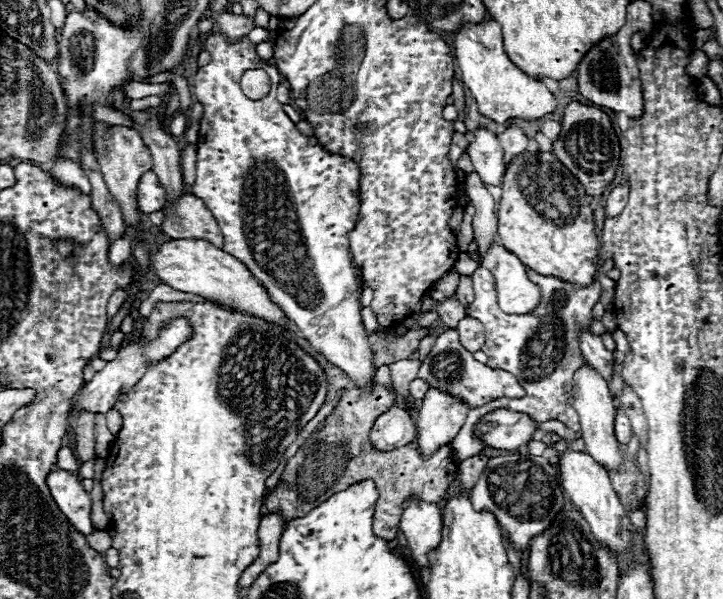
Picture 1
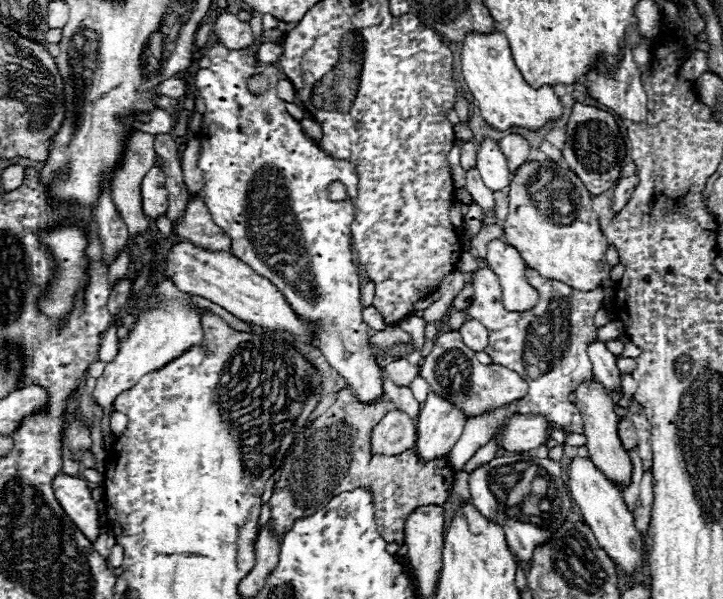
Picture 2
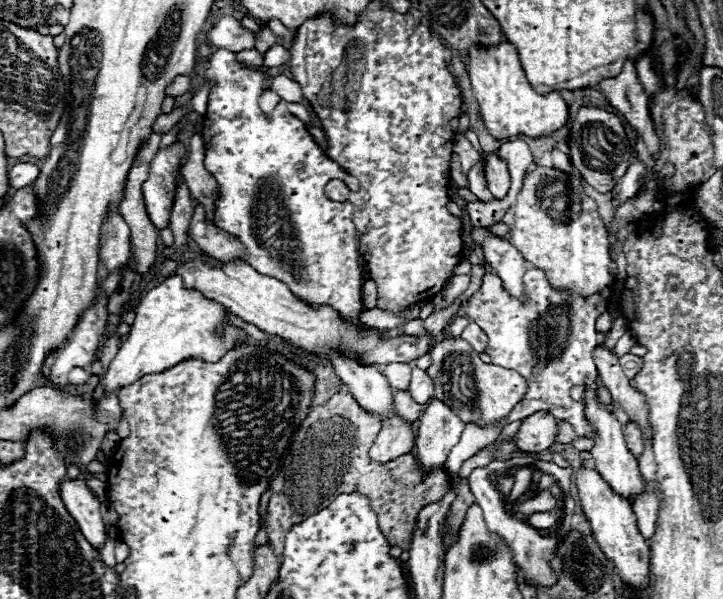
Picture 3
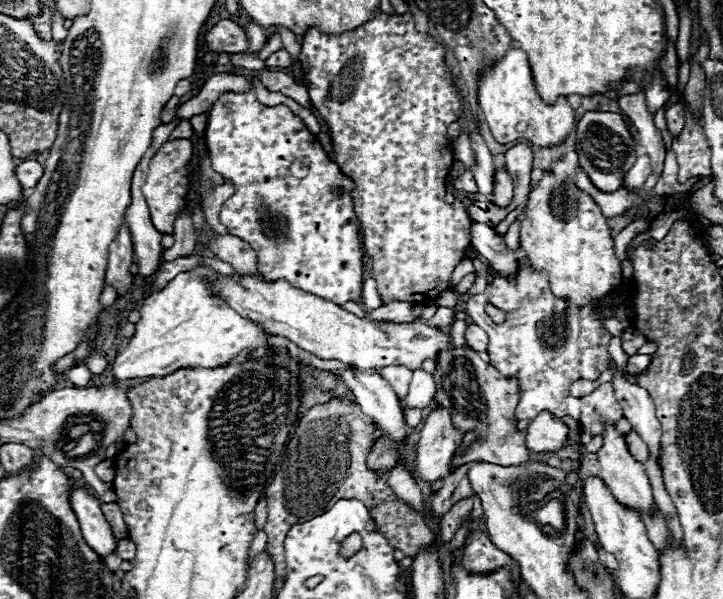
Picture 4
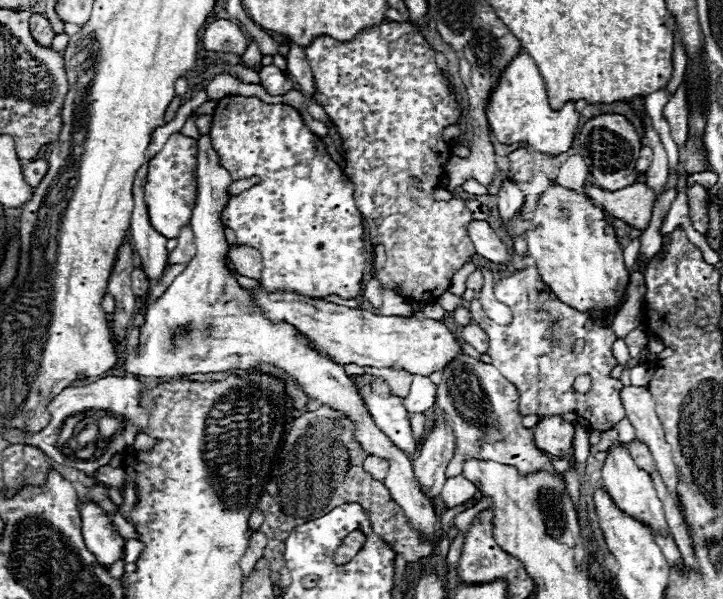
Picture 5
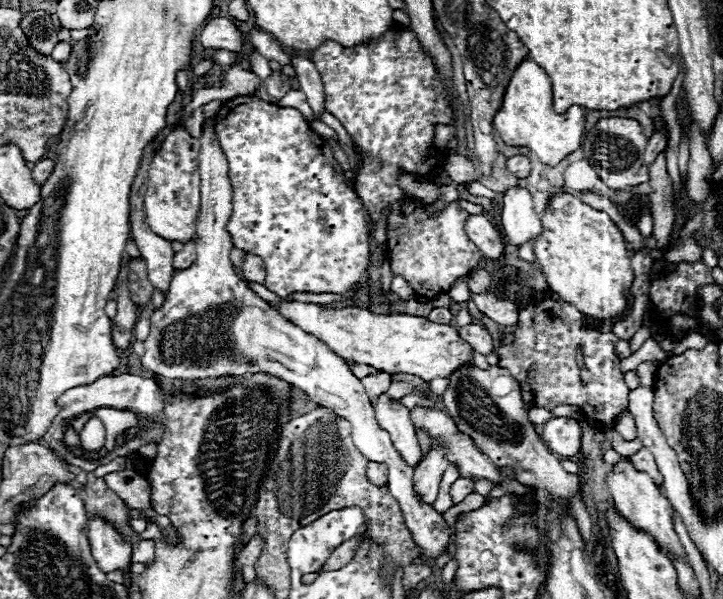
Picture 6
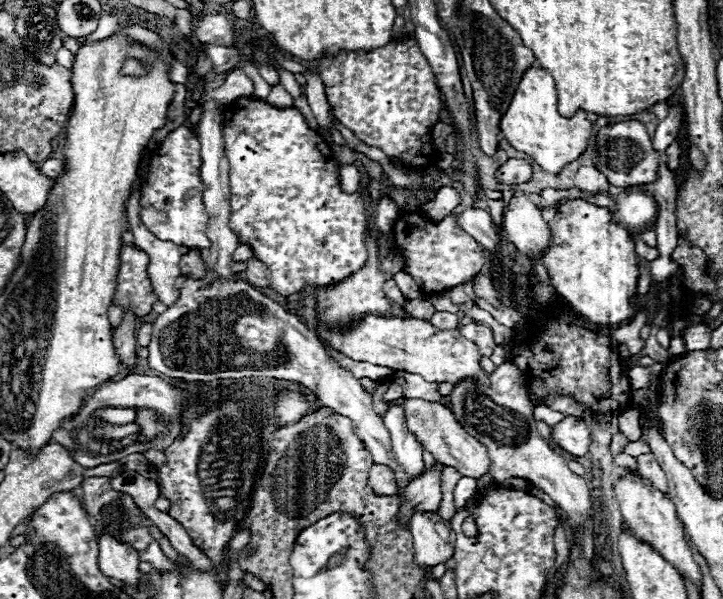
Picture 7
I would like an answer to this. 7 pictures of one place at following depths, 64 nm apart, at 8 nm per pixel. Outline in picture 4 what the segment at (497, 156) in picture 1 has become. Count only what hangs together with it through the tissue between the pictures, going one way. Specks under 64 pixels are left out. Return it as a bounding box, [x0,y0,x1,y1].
[494,172,514,208]

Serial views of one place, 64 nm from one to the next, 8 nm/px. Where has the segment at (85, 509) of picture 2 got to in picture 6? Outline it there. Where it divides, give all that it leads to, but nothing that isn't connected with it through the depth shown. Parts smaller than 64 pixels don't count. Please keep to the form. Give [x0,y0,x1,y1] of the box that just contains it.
[88,518,132,576]

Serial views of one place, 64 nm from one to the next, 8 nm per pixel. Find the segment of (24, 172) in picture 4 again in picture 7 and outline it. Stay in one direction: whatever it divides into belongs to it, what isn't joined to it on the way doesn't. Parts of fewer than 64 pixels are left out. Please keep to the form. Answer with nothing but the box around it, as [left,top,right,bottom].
[40,158,64,178]

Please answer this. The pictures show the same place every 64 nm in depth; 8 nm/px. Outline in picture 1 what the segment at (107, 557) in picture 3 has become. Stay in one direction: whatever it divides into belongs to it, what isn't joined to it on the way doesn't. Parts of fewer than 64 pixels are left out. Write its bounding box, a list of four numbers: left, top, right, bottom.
[86,530,112,554]

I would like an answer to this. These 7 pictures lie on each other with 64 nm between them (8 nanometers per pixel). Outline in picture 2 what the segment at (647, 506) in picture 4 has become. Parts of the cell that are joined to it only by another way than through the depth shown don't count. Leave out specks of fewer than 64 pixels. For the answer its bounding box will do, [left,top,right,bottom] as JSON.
[576,380,632,486]

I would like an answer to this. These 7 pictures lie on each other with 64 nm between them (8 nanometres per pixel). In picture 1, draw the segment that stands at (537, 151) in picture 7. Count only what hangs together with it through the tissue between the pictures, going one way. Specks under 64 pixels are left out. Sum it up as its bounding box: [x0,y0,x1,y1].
[454,20,556,124]

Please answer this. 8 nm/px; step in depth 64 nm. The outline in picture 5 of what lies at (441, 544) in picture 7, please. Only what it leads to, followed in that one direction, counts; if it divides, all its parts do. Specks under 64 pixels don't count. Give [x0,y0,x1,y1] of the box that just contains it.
[124,134,444,542]

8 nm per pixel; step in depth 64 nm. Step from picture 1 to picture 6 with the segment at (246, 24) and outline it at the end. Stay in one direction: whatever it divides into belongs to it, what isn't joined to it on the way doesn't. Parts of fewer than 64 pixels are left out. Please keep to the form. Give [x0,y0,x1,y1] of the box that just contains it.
[198,18,242,52]

